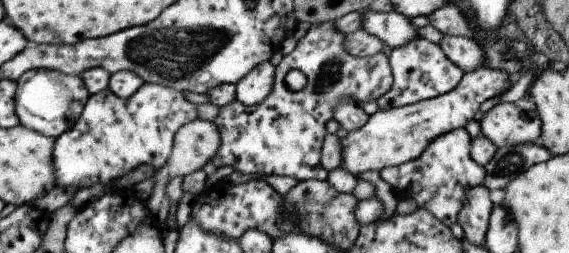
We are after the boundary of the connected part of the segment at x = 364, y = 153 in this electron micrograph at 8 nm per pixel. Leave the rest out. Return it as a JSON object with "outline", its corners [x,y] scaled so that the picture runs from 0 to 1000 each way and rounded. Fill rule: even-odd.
{"outline":[[[844,261],[822,289],[815,285],[808,324],[793,360],[773,379],[677,439],[659,439],[640,498],[610,522],[598,553],[598,660],[627,704],[629,684],[643,672],[666,676],[675,660],[728,636],[759,553],[793,514],[812,510],[822,474],[831,474],[844,411],[893,356],[900,336],[900,308],[888,281]]]}

